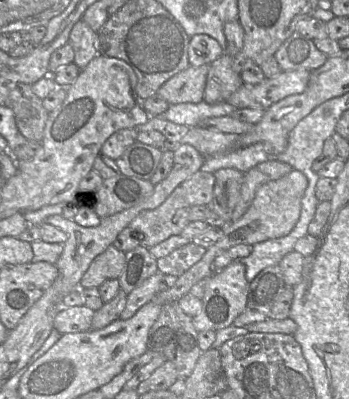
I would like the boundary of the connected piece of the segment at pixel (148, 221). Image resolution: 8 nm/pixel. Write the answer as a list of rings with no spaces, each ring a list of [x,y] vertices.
[[[177,187],[157,208],[141,212],[128,225],[137,232],[141,246],[151,248],[171,236],[180,235],[189,221],[189,208],[185,192]]]

